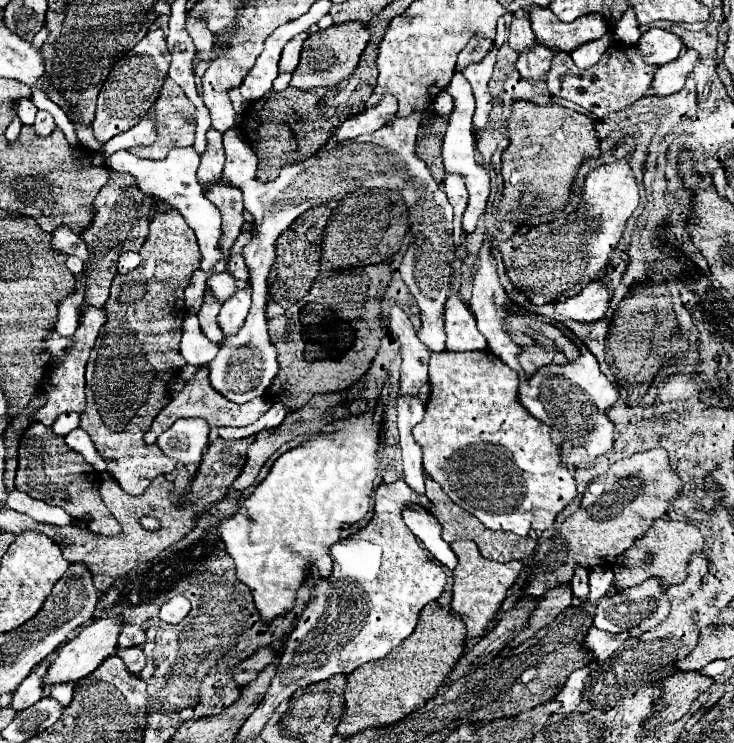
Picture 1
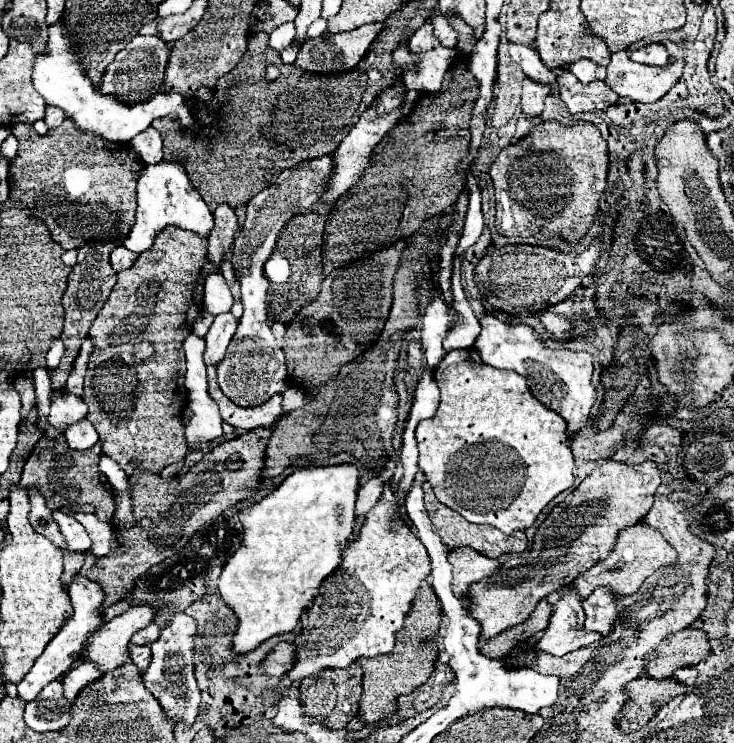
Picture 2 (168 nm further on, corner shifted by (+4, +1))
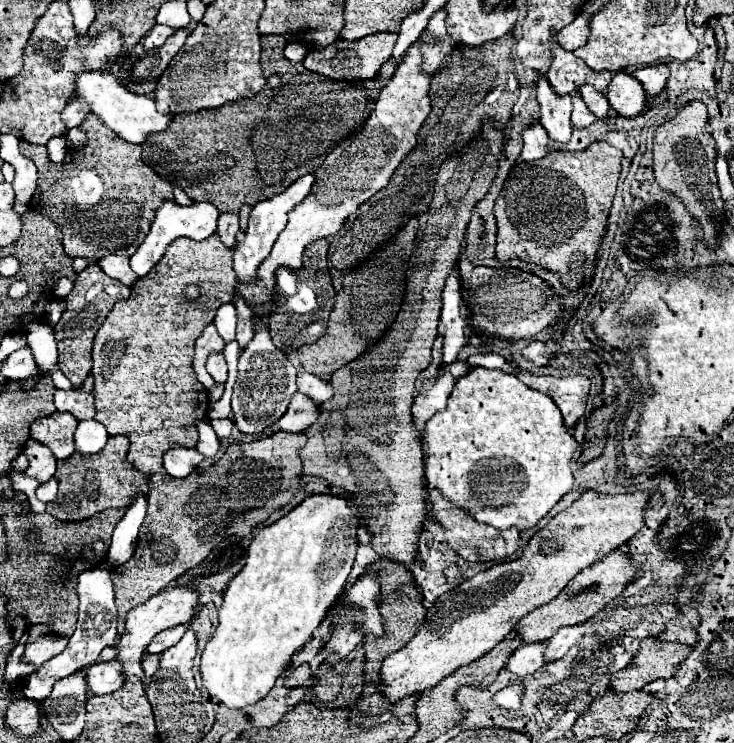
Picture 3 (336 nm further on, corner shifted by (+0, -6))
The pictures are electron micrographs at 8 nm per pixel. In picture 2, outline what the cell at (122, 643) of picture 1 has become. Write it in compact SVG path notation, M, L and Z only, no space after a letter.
M170 621L152 623L152 625L144 627L142 631L138 631L138 633L132 637L132 645L150 645L150 643L154 643L154 641L160 637L160 631L162 631L168 623L170 623Z

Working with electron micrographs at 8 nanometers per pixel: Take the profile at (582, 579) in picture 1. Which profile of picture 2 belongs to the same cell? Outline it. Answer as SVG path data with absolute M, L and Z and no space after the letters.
M560 587L552 593L556 605L552 605L552 615L548 627L542 631L534 649L562 657L574 649L586 647L598 641L602 635L584 629L584 609L582 599L570 587Z

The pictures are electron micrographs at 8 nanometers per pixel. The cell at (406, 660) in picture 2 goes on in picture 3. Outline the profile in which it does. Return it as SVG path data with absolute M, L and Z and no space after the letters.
M380 558L378 562L374 562L374 566L380 570L380 582L384 582L384 604L380 602L380 614L384 614L384 626L388 626L388 634L384 634L384 638L380 638L380 642L372 642L372 638L368 638L368 642L364 644L366 650L366 668L364 668L364 676L366 682L380 686L380 670L382 670L382 662L386 660L386 656L402 650L406 646L406 642L410 642L416 634L416 630L422 628L422 622L426 620L428 608L424 608L422 604L422 592L418 590L414 576L408 568L404 568L398 562L392 562L390 558Z

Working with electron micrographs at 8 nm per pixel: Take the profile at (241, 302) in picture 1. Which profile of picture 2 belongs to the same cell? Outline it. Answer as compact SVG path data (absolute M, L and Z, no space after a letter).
M224 313L214 319L208 335L204 337L204 341L206 341L204 363L206 365L218 365L224 359L226 347L228 347L230 339L234 337L236 327L238 327L238 321L232 317L232 313Z

